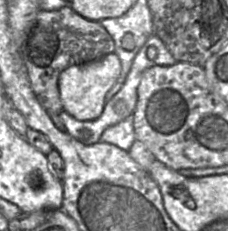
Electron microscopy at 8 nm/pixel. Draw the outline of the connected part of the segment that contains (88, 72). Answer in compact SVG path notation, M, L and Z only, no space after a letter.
M115 53L107 54L90 63L67 67L60 73L58 79L63 111L79 121L97 119L104 109L105 96L117 82L120 73L121 62Z

